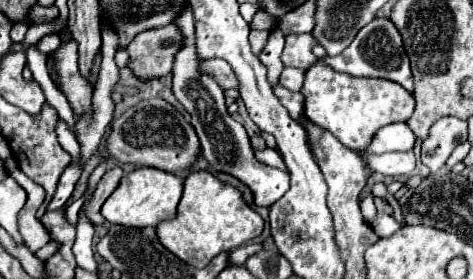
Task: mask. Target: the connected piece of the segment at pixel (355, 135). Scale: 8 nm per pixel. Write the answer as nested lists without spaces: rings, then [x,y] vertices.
[[[320,61],[306,71],[300,93],[304,95],[304,115],[334,133],[352,151],[364,149],[380,127],[396,121],[408,121],[414,111],[414,97],[394,81],[336,73]]]

